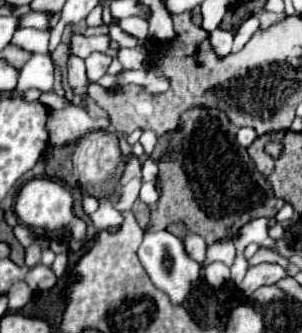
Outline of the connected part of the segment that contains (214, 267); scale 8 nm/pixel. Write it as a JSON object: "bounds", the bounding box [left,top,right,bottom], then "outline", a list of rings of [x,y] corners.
{"bounds":[204,262,230,288],"outline":[[[212,262],[208,264],[204,270],[204,278],[212,288],[220,288],[222,284],[226,284],[230,280],[230,268],[222,262]]]}

